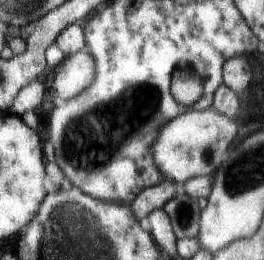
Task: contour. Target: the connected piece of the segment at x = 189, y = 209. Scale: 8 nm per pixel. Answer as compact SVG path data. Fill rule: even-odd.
M177 183L177 192L174 199L163 205L176 239L195 237L199 232L201 209L198 200L192 199L184 193L184 184Z

